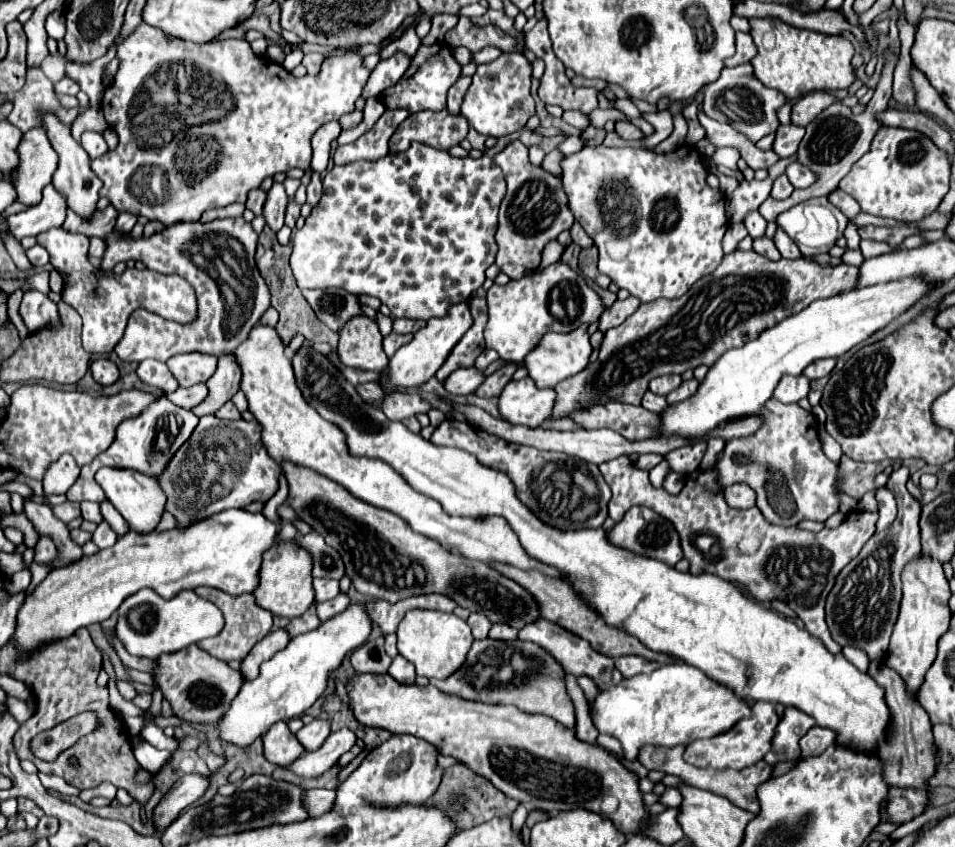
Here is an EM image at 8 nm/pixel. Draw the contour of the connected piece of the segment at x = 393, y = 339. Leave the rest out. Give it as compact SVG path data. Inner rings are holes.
M391 333L391 335L387 335L387 337L383 339L383 349L385 349L387 357L393 357L395 351L397 351L399 347L403 347L409 339L413 339L411 333L407 333L407 335L399 335L399 333Z

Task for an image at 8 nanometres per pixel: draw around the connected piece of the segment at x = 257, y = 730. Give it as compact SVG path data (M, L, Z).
M349 605L343 613L331 617L311 633L293 637L285 649L261 665L261 673L253 681L245 681L229 711L213 725L217 737L237 747L249 747L257 737L277 721L289 721L307 711L327 687L329 675L341 665L343 657L361 647L371 633L371 619L365 605Z

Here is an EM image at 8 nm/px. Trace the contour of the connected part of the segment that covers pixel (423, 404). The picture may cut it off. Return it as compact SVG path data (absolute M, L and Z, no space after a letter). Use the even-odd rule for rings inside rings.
M393 391L393 395L385 397L381 409L387 415L387 419L391 419L391 421L403 421L403 419L407 419L411 415L429 413L433 407L431 407L429 401L421 399L417 393Z

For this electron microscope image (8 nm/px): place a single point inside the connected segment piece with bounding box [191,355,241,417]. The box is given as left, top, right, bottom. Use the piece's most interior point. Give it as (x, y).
(224, 383)

